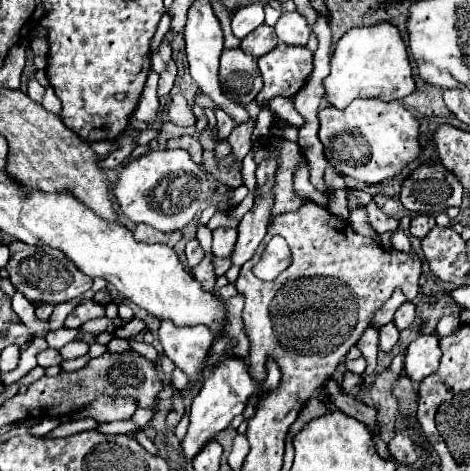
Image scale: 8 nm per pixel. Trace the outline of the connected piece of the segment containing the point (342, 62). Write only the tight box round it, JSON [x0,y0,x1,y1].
[324,24,414,110]

